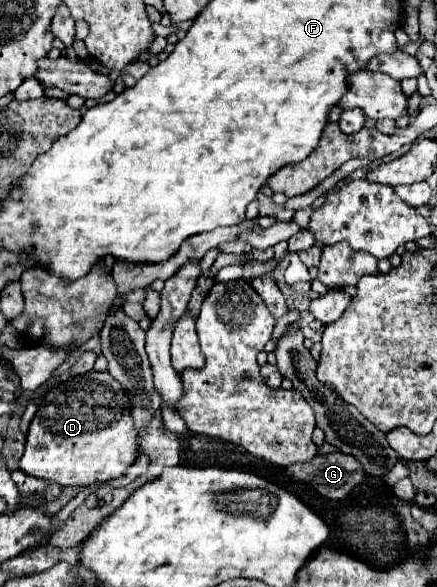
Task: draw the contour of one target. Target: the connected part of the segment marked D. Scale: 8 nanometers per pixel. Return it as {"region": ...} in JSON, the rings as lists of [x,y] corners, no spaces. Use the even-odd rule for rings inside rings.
{"region":[[[94,369],[54,385],[38,401],[38,411],[26,433],[26,451],[24,451],[24,457],[20,459],[20,469],[32,477],[56,481],[62,487],[90,485],[94,481],[112,481],[122,477],[138,459],[138,445],[136,445],[138,431],[134,427],[130,407],[98,405],[100,395],[128,395],[128,393],[124,393],[120,383],[116,383],[116,379],[108,371],[94,371]]]}

